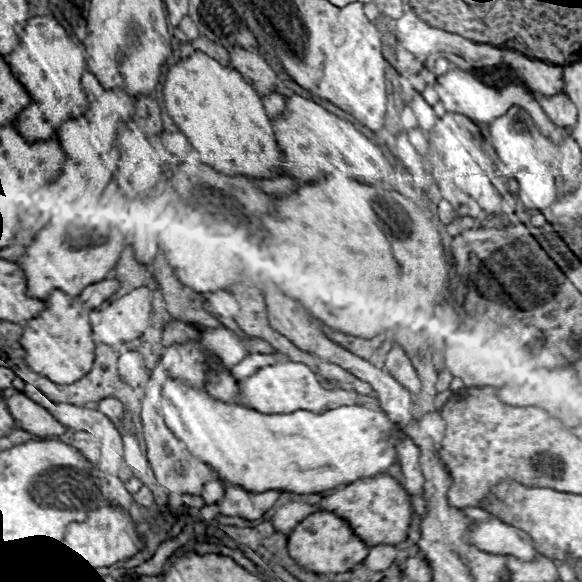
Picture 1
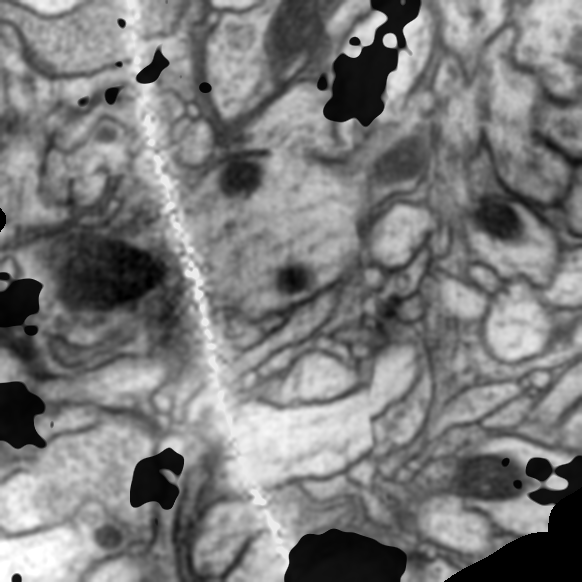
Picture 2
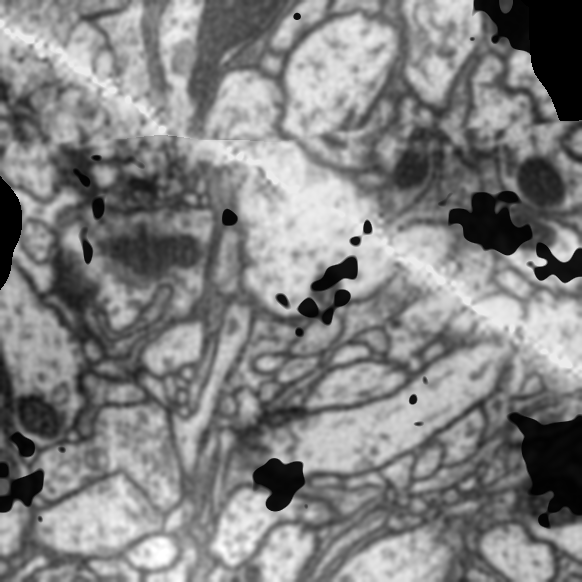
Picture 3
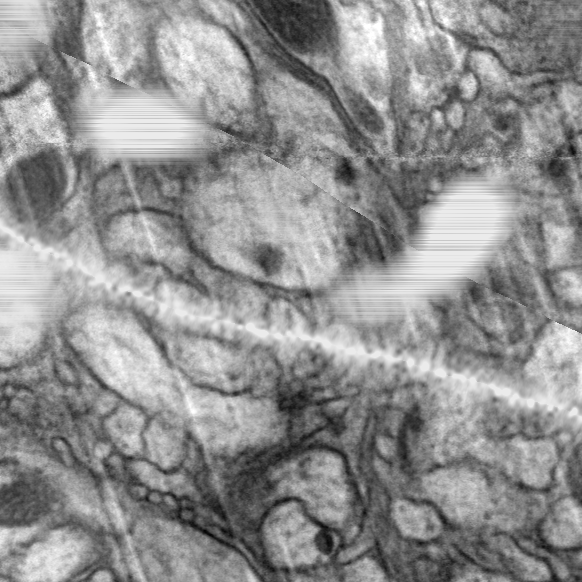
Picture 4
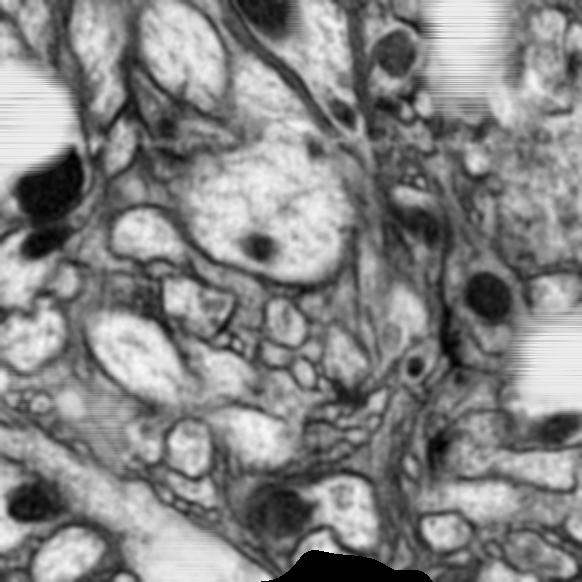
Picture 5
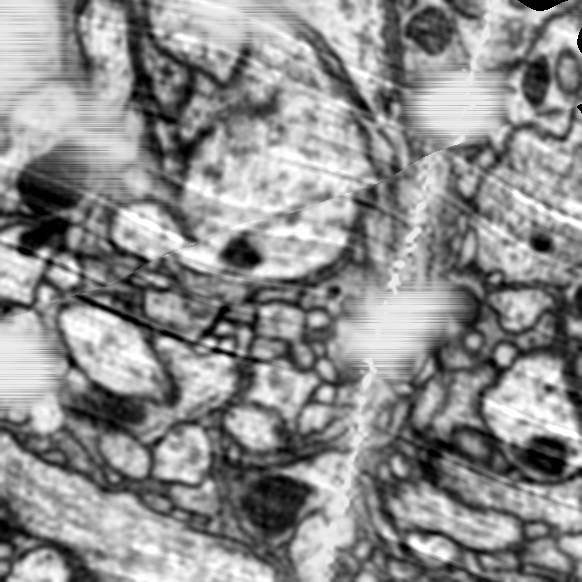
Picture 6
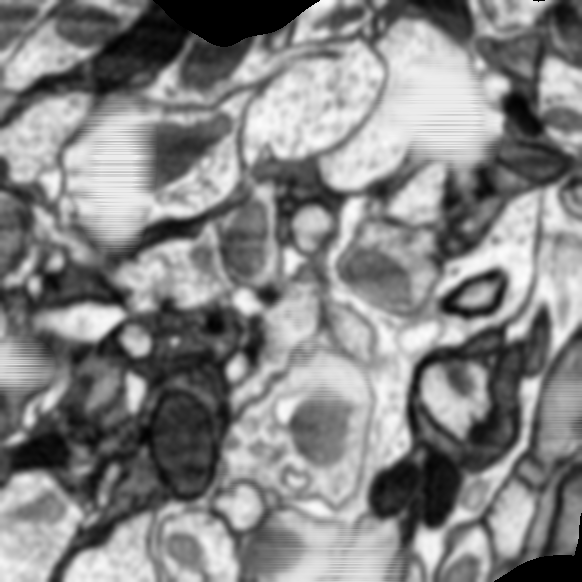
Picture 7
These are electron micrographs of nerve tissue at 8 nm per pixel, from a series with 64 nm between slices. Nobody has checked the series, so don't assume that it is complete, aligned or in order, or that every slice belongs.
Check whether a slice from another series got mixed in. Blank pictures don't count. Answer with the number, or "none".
7

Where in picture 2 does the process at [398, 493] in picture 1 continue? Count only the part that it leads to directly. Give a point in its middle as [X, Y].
[226, 526]

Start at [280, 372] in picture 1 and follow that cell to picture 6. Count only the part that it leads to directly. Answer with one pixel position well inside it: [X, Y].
[203, 382]

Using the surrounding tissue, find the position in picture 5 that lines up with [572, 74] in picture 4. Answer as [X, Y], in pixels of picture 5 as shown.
[535, 49]

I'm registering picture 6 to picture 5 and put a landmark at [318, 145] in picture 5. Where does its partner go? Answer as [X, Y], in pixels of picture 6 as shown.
[354, 129]

